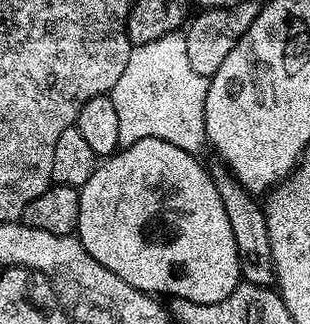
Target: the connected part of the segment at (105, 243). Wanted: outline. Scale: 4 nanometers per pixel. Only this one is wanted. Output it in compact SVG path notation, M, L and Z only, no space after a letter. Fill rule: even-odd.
M146 138L137 140L133 144L124 146L115 151L114 154L104 157L98 163L89 176L89 180L78 187L79 191L79 228L77 237L85 252L97 260L97 264L105 264L109 272L117 272L125 284L133 284L141 292L152 296L164 296L171 294L172 299L184 298L190 302L201 304L217 304L217 300L225 300L237 288L241 281L239 276L239 261L237 260L237 243L233 240L233 227L229 224L229 215L225 212L225 204L221 204L221 196L217 196L215 182L211 178L211 171L205 165L199 163L200 159L194 154L185 152L185 148L177 148L177 144L169 144L169 140L157 140Z

